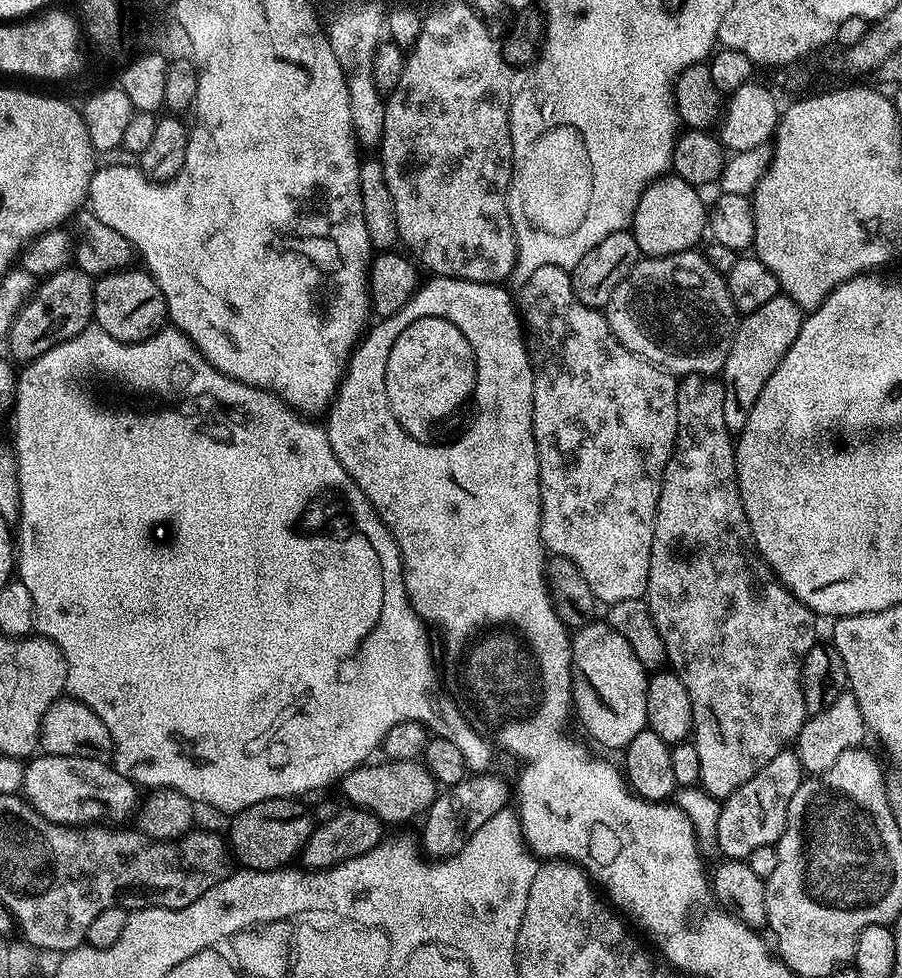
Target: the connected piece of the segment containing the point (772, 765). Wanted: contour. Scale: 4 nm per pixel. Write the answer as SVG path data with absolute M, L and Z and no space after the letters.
M782 750L762 766L749 780L742 782L738 790L723 797L718 814L717 846L730 860L747 861L751 851L758 846L770 846L780 839L786 826L786 814L790 798L798 790L806 773L795 751Z

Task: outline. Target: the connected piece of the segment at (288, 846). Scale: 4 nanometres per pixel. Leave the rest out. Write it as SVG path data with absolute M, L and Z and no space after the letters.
M269 796L251 804L249 808L243 808L241 812L231 817L232 825L226 831L226 839L230 845L230 851L237 865L254 872L273 872L276 868L283 868L291 865L292 860L301 855L310 838L314 827L312 809L306 803L299 804L299 799L286 796Z

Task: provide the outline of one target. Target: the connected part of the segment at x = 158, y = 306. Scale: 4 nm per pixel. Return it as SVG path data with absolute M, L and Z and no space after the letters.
M129 266L122 272L101 276L94 283L92 318L95 327L123 344L137 344L149 340L152 336L158 335L169 323L166 298L158 282L151 272L137 268Z

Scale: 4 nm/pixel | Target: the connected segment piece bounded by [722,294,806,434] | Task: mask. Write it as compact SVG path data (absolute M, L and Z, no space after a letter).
M781 294L770 298L770 302L758 306L758 310L747 313L737 323L730 354L726 354L722 373L726 394L722 411L729 432L738 434L746 426L746 418L750 418L750 410L754 410L754 402L758 402L762 386L770 382L770 374L778 370L786 350L794 346L794 338L798 338L805 315L804 309L797 306L789 296Z

